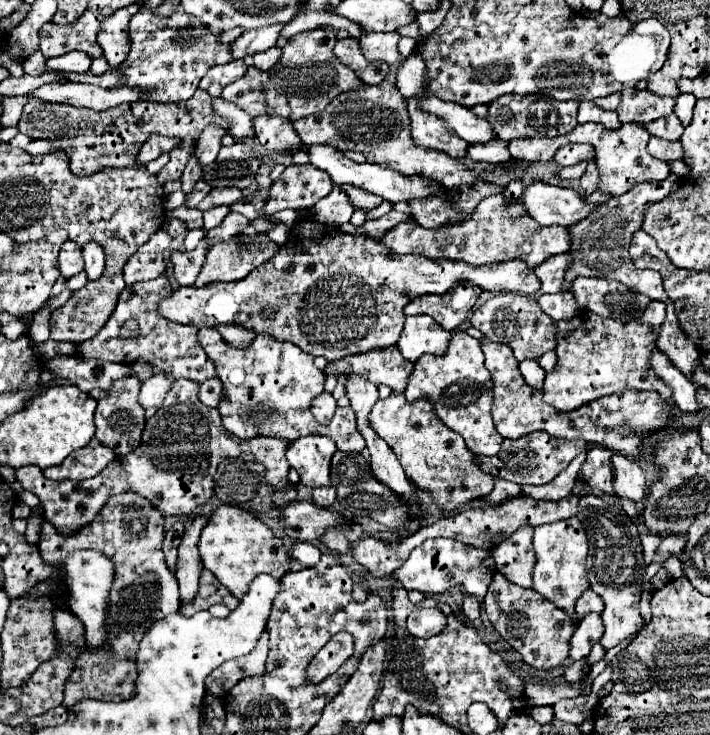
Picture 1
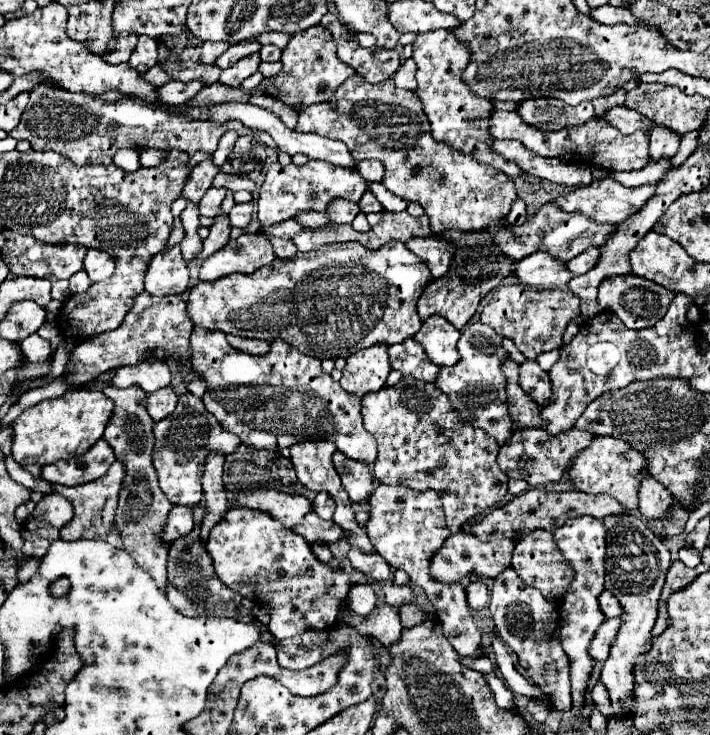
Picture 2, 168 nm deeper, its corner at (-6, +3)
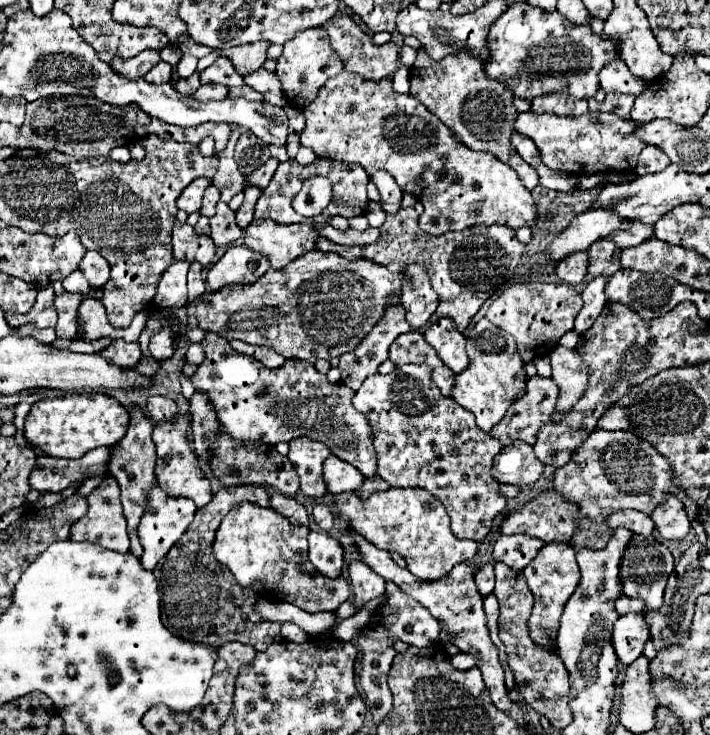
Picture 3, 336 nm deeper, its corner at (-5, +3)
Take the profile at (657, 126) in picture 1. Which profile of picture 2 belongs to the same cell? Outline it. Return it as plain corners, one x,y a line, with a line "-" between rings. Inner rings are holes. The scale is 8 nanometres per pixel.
652,125
650,129
650,157
656,161
660,157
672,157
678,147
680,147
682,135
662,127
662,125

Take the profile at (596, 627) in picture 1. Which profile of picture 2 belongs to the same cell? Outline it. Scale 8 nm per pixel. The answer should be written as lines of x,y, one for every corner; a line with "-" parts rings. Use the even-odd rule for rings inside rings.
614,617
614,619
606,619
596,631
596,637
592,639
592,645
588,647
588,653
592,653
592,659
596,663
602,663
608,657
608,651
616,639
618,629
620,629
620,619

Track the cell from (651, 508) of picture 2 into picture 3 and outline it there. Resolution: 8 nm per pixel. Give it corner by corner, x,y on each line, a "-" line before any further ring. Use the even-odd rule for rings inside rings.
669,497
663,505
659,505
651,519
655,521
659,535
667,541
681,541
691,531
691,521
687,519
687,513
677,497

